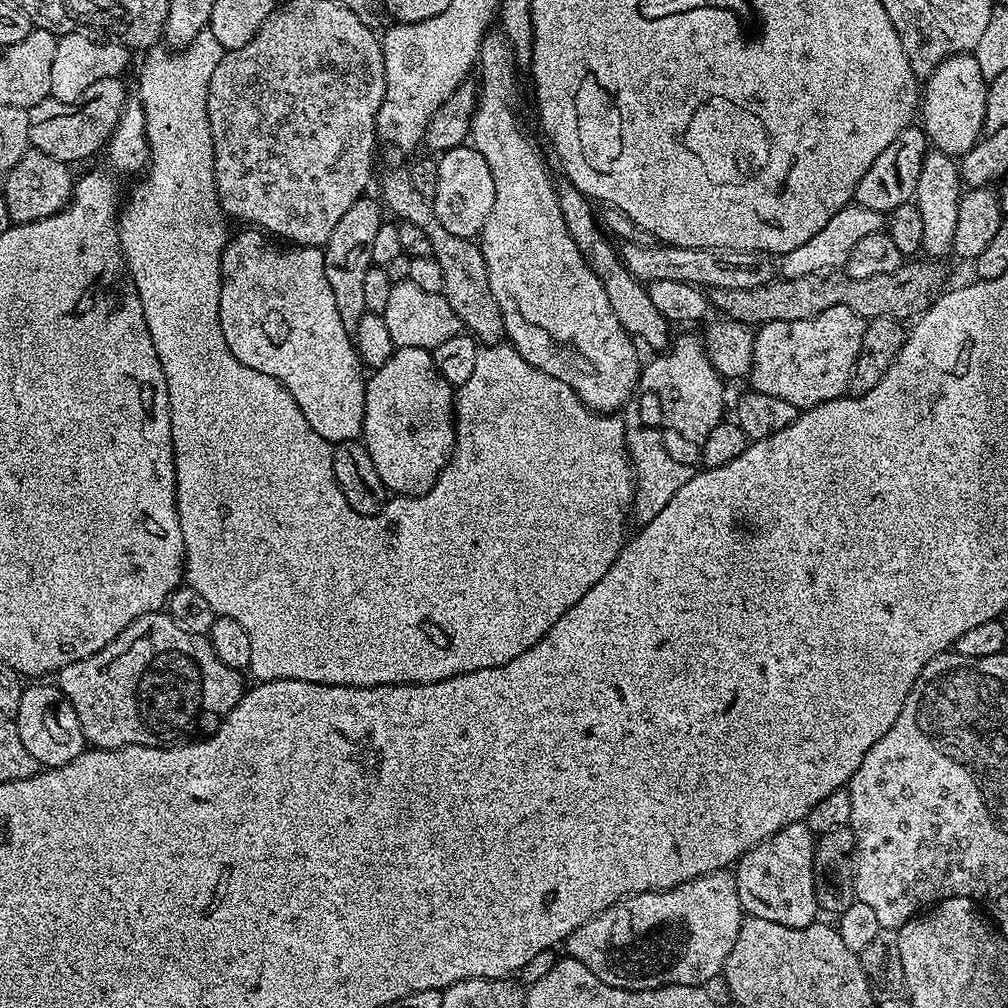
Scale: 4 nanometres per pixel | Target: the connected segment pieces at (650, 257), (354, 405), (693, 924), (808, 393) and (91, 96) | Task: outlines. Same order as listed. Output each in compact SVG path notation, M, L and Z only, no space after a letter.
M627 242L619 245L618 251L625 267L635 280L645 285L667 280L694 284L697 288L711 290L714 288L757 288L769 284L774 278L774 264L767 252L743 252L733 248L691 248L657 243L654 248L634 246Z
M244 230L231 237L220 256L220 325L222 338L226 338L226 346L230 346L230 354L242 362L242 366L250 366L250 370L258 370L262 374L270 374L278 382L286 386L286 390L298 402L298 410L306 414L306 422L320 436L321 441L329 445L345 444L347 440L359 441L364 430L364 386L366 383L366 369L356 353L353 333L342 326L342 317L338 314L338 305L334 302L334 290L330 290L330 282L326 282L326 266L324 253L320 248L306 248L303 246L281 246L279 243L268 244L269 237L260 230Z
M728 870L711 872L673 888L664 888L661 892L635 892L633 896L616 900L568 935L566 952L582 962L590 974L615 988L637 992L666 984L708 986L715 976L717 979L723 973L730 946L734 946L734 938L738 938L745 915L738 898L735 875Z
M834 306L813 320L770 322L755 329L754 358L746 377L751 391L782 398L798 410L837 400L848 392L850 374L862 346L865 319L846 306Z
M121 77L102 78L93 82L74 98L74 102L47 99L27 109L28 142L35 151L50 154L65 164L75 165L75 160L84 160L96 151L103 149L114 134L122 118L124 108L128 105L130 93L124 89L125 81Z

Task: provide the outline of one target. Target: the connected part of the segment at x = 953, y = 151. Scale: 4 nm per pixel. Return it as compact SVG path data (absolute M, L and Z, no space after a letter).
M972 54L947 56L926 77L918 105L918 120L935 151L959 158L965 156L980 141L985 133L987 93L988 84L980 69L979 59Z

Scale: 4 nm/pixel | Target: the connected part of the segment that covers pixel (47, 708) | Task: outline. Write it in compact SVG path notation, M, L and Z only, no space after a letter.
M32 682L25 687L22 702L18 702L18 714L14 721L18 730L18 738L22 738L22 746L34 754L34 758L44 768L66 766L66 762L74 762L86 750L86 741L82 734L82 726L78 722L78 714L74 714L74 706L62 694L55 683Z

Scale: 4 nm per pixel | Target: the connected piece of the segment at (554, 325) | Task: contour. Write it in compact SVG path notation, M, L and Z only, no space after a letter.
M489 31L481 41L478 72L479 68L479 100L472 118L470 144L482 154L482 158L486 158L486 166L490 166L490 174L494 174L494 206L478 243L482 258L486 260L486 274L490 278L494 302L498 302L498 310L502 310L507 343L520 351L530 366L566 382L566 386L570 386L570 390L578 394L580 401L593 412L615 413L627 404L640 379L642 359L636 353L637 345L618 322L614 310L610 310L610 298L606 298L604 284L584 261L574 238L570 238L570 230L558 206L554 180L548 177L548 168L539 150L520 129L515 108L518 65L512 48L499 31Z

